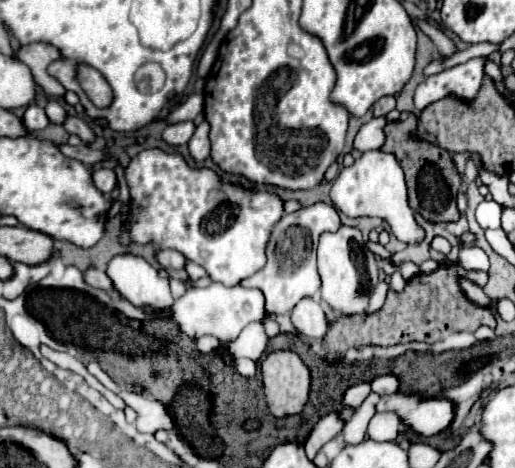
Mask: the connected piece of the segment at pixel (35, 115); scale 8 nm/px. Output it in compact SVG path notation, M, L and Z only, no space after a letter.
M30 105L24 113L24 125L30 129L30 131L38 131L38 129L44 129L48 125L48 117L44 113L42 107L38 105Z

